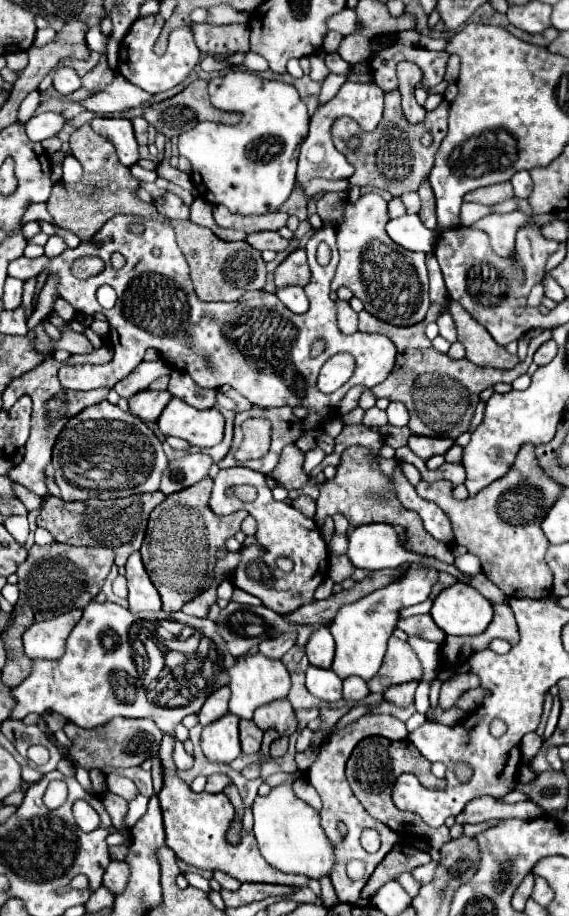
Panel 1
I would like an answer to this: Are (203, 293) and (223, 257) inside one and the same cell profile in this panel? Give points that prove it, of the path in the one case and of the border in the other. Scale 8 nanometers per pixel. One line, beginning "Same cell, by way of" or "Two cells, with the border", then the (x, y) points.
Same cell, by way of (211, 275)

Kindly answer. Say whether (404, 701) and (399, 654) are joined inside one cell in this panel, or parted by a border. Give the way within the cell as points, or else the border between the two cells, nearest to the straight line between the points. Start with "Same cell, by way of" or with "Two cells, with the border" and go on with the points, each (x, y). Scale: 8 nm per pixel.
Two cells, with the border (383, 694), (387, 689), (389, 689), (389, 687), (392, 687), (393, 685), (400, 685), (401, 683), (408, 683), (409, 681), (419, 682)

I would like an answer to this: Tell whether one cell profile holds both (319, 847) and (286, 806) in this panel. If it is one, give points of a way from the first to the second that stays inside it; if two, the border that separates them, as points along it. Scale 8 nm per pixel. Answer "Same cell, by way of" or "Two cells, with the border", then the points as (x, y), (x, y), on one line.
Same cell, by way of (298, 828)

